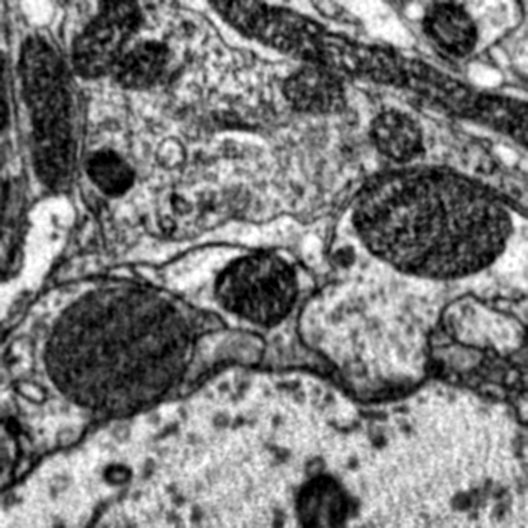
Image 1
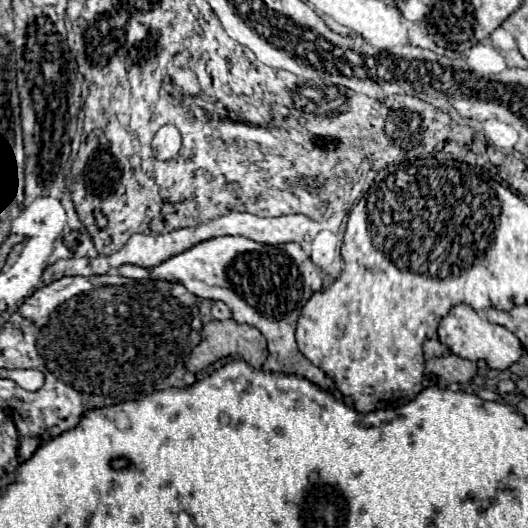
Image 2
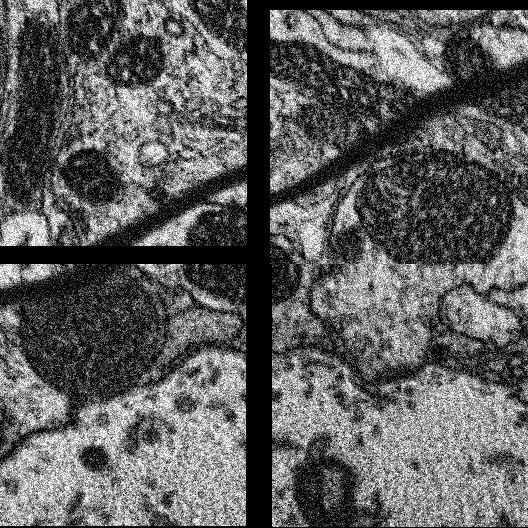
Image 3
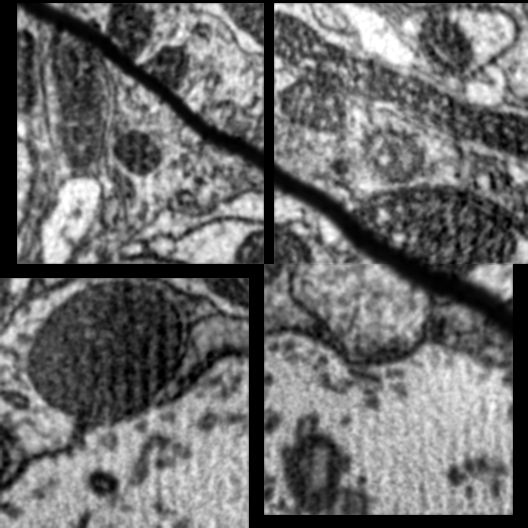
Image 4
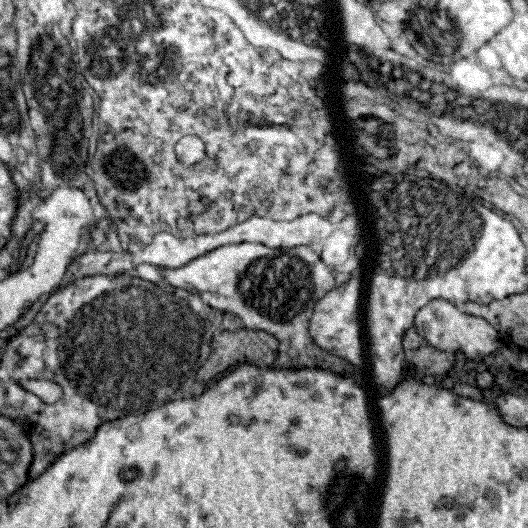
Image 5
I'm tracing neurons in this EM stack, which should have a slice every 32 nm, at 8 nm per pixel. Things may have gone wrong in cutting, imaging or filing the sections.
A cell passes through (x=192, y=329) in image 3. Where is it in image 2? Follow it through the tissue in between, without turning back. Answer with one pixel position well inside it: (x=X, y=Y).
(x=219, y=339)

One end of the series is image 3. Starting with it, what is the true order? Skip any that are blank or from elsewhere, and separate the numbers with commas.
3, 4, 1, 5, 2

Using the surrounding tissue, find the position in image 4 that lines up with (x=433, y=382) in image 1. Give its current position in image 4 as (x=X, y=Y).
(x=430, y=345)

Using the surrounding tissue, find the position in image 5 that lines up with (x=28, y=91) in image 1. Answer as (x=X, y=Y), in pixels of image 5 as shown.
(x=38, y=90)

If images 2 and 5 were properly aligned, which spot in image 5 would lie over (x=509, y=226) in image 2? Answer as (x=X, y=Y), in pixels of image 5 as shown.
(x=491, y=240)

